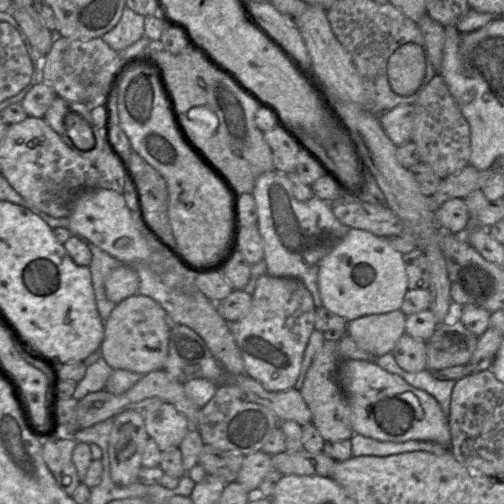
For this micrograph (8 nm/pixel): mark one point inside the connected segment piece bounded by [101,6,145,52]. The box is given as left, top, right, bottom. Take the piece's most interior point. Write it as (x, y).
(130, 28)

